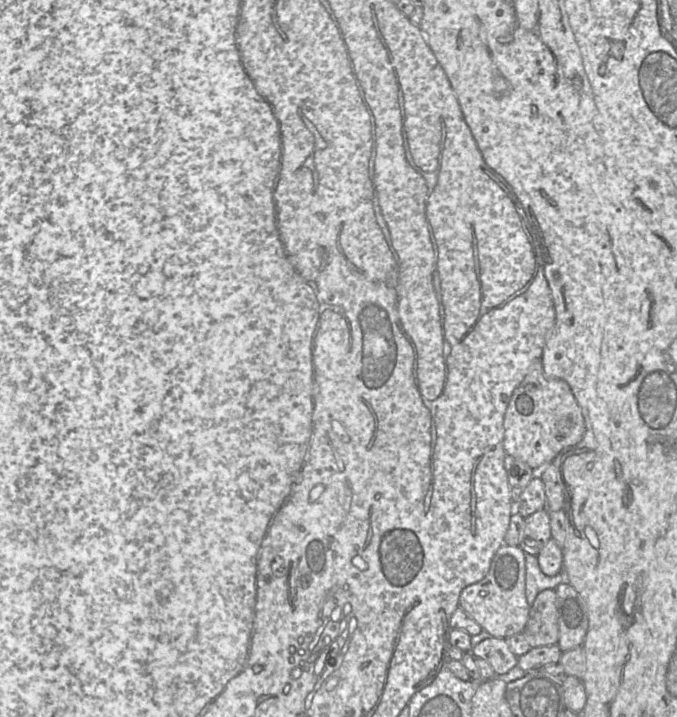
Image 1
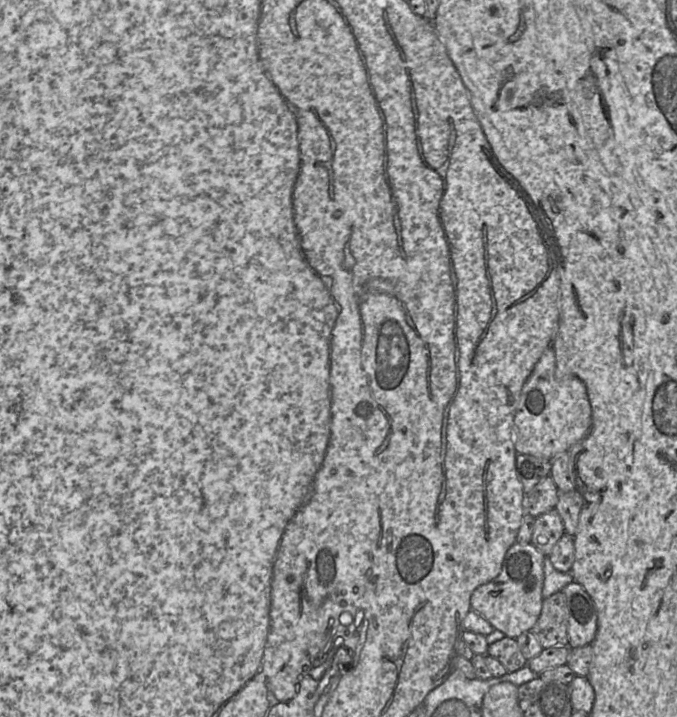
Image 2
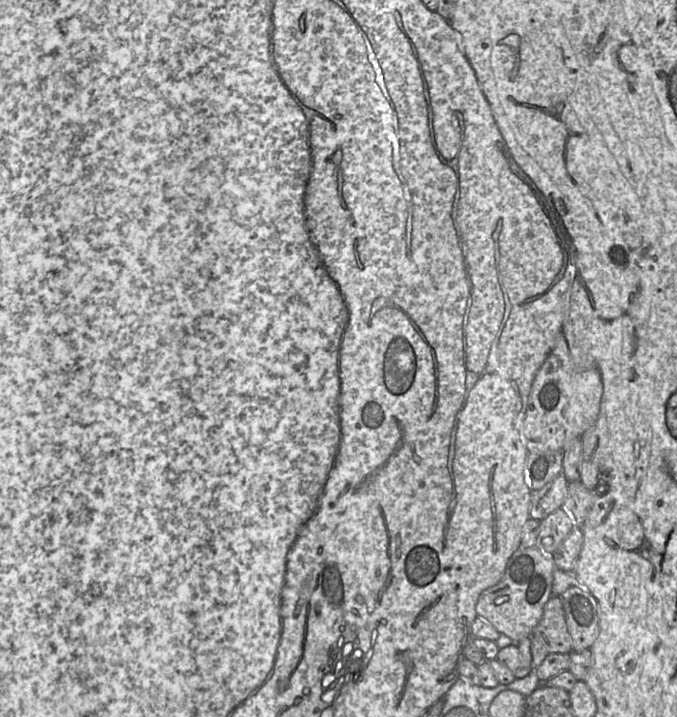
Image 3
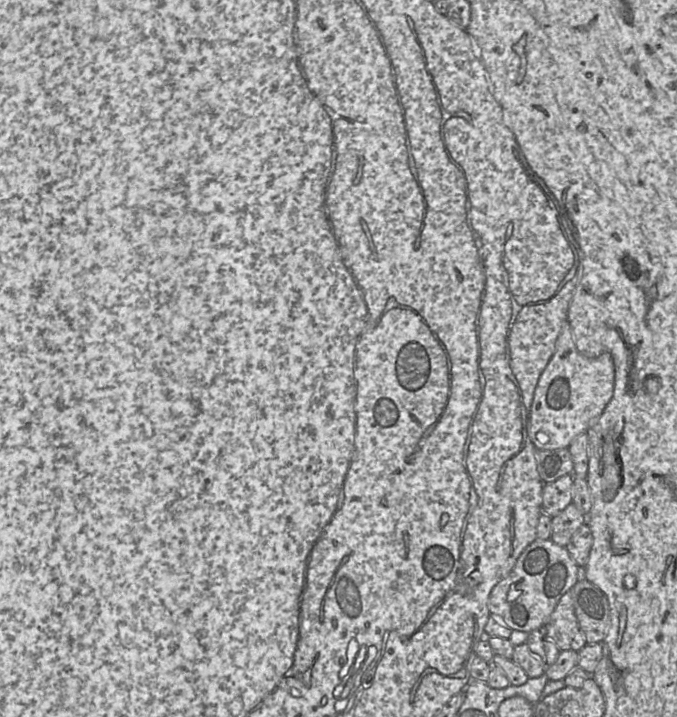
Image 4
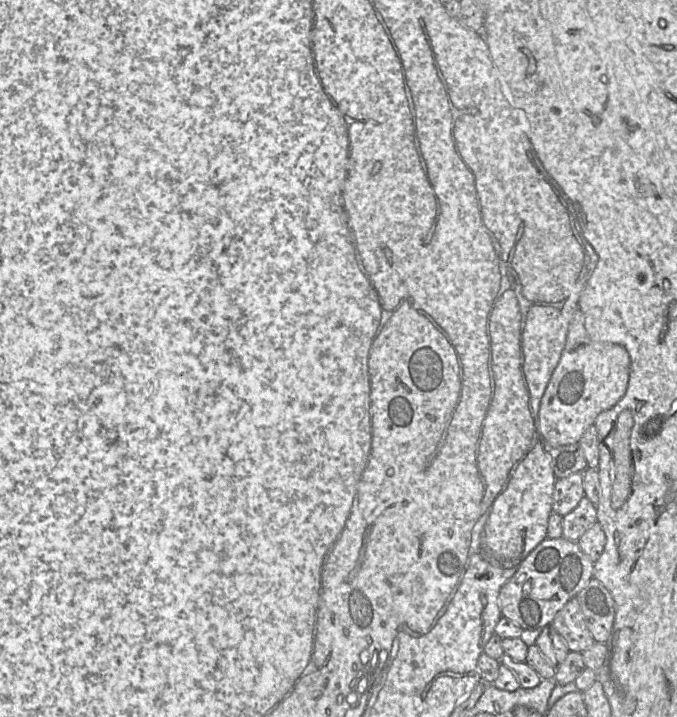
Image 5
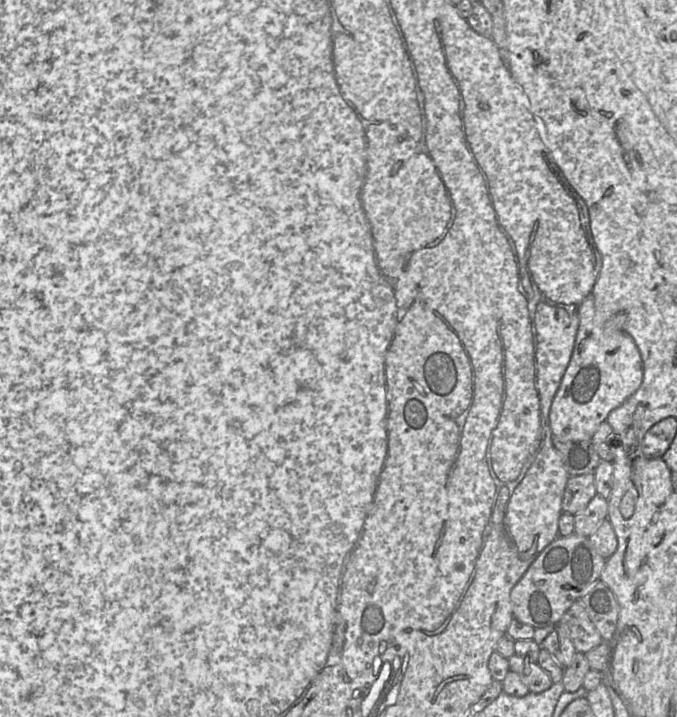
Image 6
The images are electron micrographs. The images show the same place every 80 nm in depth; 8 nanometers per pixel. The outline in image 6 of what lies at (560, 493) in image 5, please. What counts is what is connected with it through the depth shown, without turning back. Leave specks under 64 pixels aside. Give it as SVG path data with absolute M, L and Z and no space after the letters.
M594 473L570 476L563 494L562 511L574 516L582 512L596 495Z

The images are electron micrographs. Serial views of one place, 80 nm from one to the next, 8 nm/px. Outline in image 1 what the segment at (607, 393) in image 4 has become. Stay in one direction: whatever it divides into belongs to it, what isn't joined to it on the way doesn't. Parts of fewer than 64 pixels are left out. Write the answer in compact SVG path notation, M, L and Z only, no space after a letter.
M541 359L535 362L515 389L504 415L503 446L506 454L517 458L539 472L562 451L577 445L586 430L584 416L569 385L560 379L548 378Z

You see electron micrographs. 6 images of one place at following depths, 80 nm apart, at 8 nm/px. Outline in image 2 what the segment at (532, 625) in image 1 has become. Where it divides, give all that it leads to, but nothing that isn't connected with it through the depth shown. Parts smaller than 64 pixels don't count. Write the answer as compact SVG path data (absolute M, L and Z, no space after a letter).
M561 591L543 600L541 614L531 632L544 649L568 646L567 607Z

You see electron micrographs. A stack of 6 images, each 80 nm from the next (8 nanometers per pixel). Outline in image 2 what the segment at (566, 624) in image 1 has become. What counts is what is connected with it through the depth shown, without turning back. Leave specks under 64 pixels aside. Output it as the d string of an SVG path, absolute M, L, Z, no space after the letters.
M576 581L567 584L561 592L567 607L568 647L573 649L591 644L598 627L593 599Z

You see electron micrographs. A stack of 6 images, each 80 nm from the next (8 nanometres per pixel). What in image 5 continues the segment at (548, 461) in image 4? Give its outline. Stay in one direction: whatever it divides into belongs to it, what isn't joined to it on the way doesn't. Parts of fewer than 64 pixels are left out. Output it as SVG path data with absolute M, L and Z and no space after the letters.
M578 443L549 446L551 467L556 479L582 473L588 467L585 455Z

